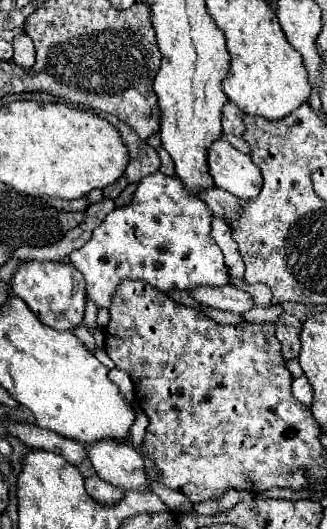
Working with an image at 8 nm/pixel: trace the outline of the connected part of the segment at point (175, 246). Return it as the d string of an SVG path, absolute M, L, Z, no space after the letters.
M158 171L158 173L152 173L152 175L144 177L144 179L138 183L138 189L136 189L134 199L130 201L130 205L118 207L118 209L114 209L112 213L108 213L108 217L94 229L90 241L88 241L84 247L80 247L78 251L72 251L72 253L68 255L68 261L84 275L84 279L86 279L86 297L88 297L90 301L94 301L98 309L110 309L112 297L114 297L116 289L118 289L120 283L126 281L126 279L140 279L140 281L146 281L146 283L150 283L154 289L158 289L160 293L166 293L166 295L170 295L172 291L186 291L186 293L190 293L190 291L194 291L194 289L200 287L200 285L206 285L206 287L222 287L224 283L230 281L230 275L228 275L228 267L224 265L224 255L222 255L220 247L216 245L216 241L214 241L212 235L210 235L212 217L214 217L214 213L204 205L204 201L198 199L198 195L192 195L192 191L188 191L188 189L180 183L178 177L168 177L168 175L164 175L164 173Z

